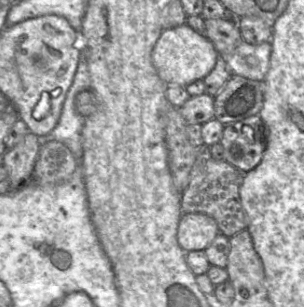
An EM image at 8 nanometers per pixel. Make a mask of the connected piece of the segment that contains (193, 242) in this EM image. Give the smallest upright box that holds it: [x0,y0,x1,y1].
[178,213,219,253]

